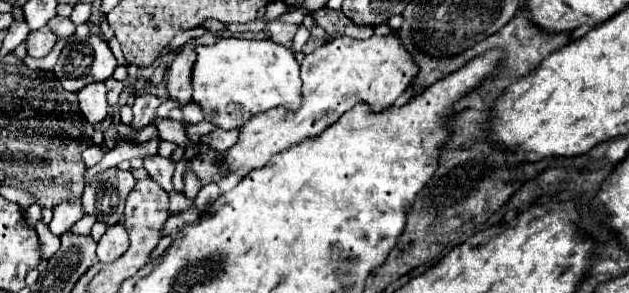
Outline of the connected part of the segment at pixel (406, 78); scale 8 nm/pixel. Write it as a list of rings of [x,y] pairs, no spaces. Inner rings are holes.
[[[394,33],[390,35],[372,35],[366,41],[358,41],[352,37],[336,37],[332,41],[328,41],[326,45],[318,47],[316,51],[312,51],[310,55],[304,57],[302,61],[302,105],[298,111],[286,111],[286,109],[272,109],[268,113],[260,113],[256,115],[252,121],[248,121],[246,125],[242,125],[238,129],[238,141],[236,145],[232,145],[222,157],[220,157],[220,165],[226,171],[226,175],[236,175],[236,177],[246,177],[250,171],[262,167],[264,163],[268,163],[268,159],[284,149],[288,149],[290,145],[304,141],[308,137],[316,137],[318,133],[322,133],[324,129],[328,129],[332,123],[336,123],[340,119],[340,115],[344,115],[346,111],[350,111],[356,103],[366,103],[372,111],[384,111],[386,107],[394,105],[396,99],[406,91],[406,87],[410,85],[410,81],[414,79],[418,67],[412,63],[412,57],[408,55],[408,51],[400,45],[398,37]]]

